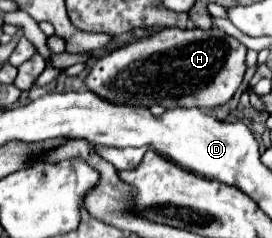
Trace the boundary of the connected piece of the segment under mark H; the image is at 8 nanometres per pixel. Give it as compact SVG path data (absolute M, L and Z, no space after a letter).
M162 29L98 59L86 75L84 85L92 93L102 95L102 99L120 105L152 107L152 103L160 103L166 109L214 109L234 97L244 73L246 47L238 39L218 29Z

